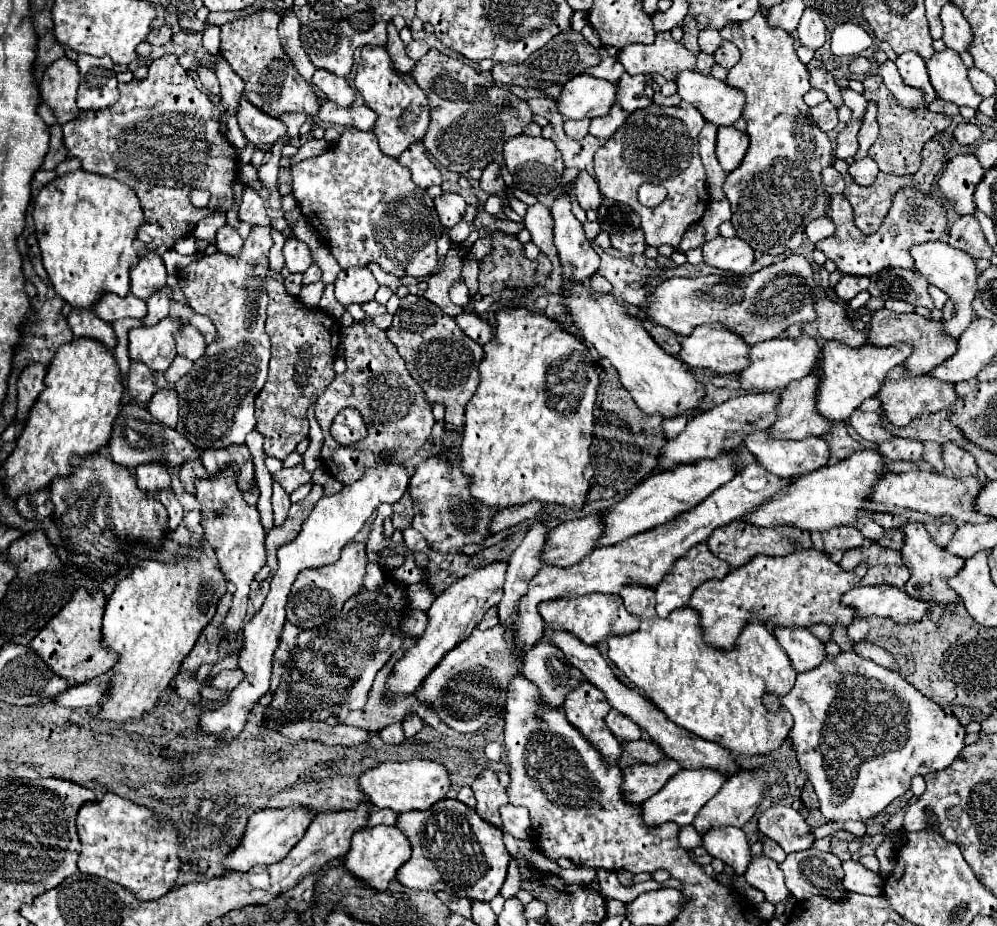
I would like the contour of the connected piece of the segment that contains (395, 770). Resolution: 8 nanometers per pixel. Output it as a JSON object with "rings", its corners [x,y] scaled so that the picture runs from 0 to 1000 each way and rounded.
{"rings":[[[412,820],[406,824],[394,824],[394,822],[382,824],[382,826],[366,833],[360,841],[360,850],[372,863],[374,869],[390,871],[398,878],[406,878],[406,876],[430,874],[440,863],[446,863],[452,852],[452,843],[450,843],[450,833],[446,830],[444,824]]]}

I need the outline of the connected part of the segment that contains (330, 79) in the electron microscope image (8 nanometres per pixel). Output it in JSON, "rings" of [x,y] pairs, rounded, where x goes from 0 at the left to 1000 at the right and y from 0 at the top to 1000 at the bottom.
{"rings":[[[316,75],[314,90],[326,100],[330,109],[336,109],[342,116],[350,116],[356,107],[354,96],[350,94],[346,83],[336,83],[336,79],[328,79],[328,75]]]}

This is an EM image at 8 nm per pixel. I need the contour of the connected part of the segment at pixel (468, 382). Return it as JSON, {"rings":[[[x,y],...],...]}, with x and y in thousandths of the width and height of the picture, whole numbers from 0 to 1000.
{"rings":[[[408,319],[402,323],[402,329],[394,340],[394,349],[388,355],[388,364],[398,373],[400,383],[406,388],[408,401],[424,420],[428,433],[432,437],[442,435],[446,440],[446,463],[462,468],[466,457],[466,437],[480,416],[478,396],[484,388],[482,373],[472,368],[454,342],[420,319]]]}

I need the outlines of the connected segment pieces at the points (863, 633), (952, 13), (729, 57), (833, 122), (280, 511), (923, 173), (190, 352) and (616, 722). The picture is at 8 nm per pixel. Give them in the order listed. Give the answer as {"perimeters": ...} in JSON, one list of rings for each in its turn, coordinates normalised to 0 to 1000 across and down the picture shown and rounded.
{"perimeters":[[[[856,668],[856,673],[850,677],[850,684],[856,692],[868,692],[872,681],[872,673],[868,668]]],[[[952,1],[944,10],[944,25],[946,25],[946,44],[950,51],[958,55],[970,55],[976,44],[974,27],[966,18],[966,14]]],[[[725,44],[725,46],[723,46],[723,51],[715,57],[715,64],[717,64],[717,68],[721,68],[723,72],[733,75],[735,70],[739,70],[739,68],[741,68],[743,57],[741,57],[741,53],[739,53],[735,46]]],[[[827,109],[819,116],[813,116],[813,126],[819,131],[819,135],[825,141],[834,141],[840,137],[840,118],[831,109]]],[[[274,522],[274,563],[276,563],[276,567],[282,567],[288,560],[290,545],[292,545],[290,535],[284,532],[280,522]]],[[[934,150],[930,152],[930,157],[926,159],[926,176],[924,176],[924,183],[920,187],[916,187],[916,195],[918,200],[922,200],[924,206],[932,206],[934,204],[934,198],[936,193],[940,191],[940,187],[944,183],[948,183],[948,176],[950,176],[950,167],[948,167],[948,161],[942,152]]],[[[184,351],[182,360],[176,362],[176,368],[178,368],[178,381],[192,390],[198,390],[208,379],[206,364],[194,351]]],[[[613,766],[611,772],[607,774],[609,785],[613,787],[613,792],[621,798],[621,800],[633,800],[633,798],[641,798],[643,796],[643,787],[639,781],[635,781],[631,774],[627,774],[625,770]]]]}

